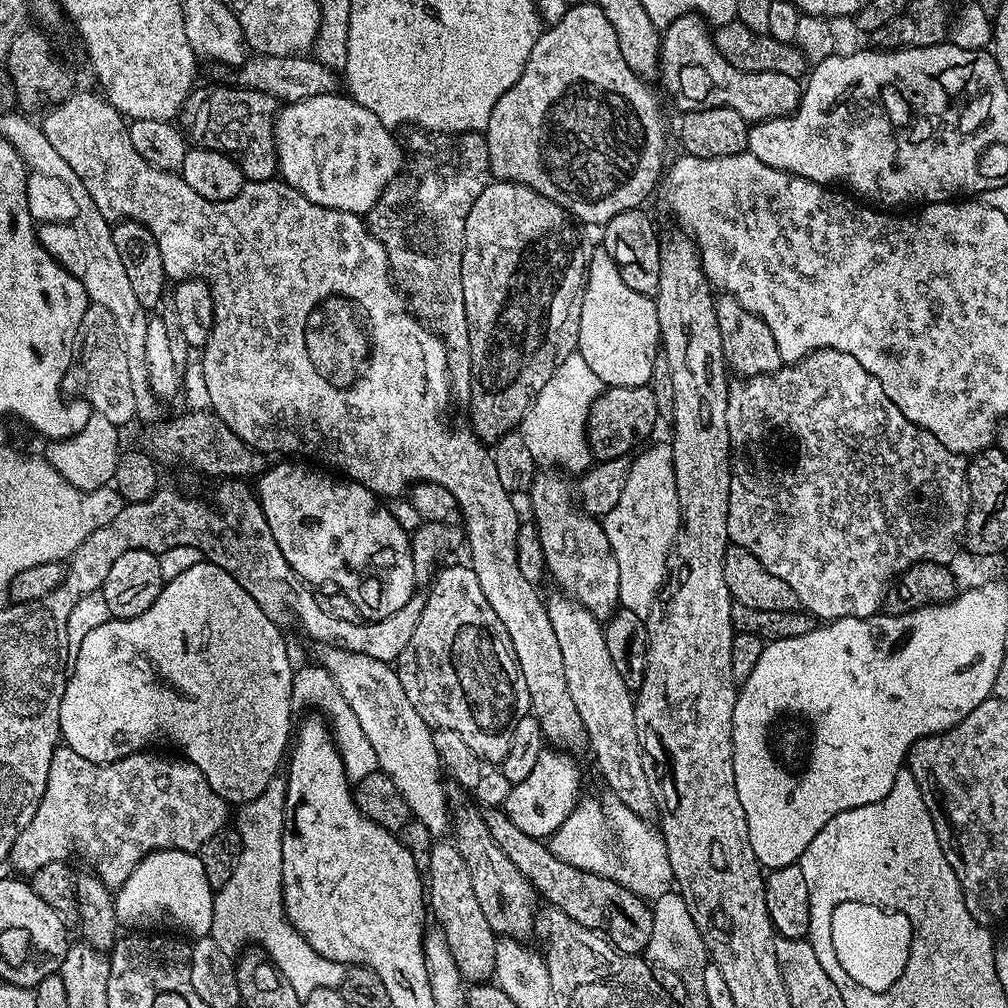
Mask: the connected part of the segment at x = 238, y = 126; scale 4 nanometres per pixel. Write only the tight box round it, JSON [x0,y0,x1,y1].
[178,84,278,181]

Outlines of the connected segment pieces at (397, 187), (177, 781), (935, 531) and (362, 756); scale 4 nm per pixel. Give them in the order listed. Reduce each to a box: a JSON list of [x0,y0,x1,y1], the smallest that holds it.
[[366,131,492,406],[10,750,229,890],[726,348,966,622],[292,663,380,782]]

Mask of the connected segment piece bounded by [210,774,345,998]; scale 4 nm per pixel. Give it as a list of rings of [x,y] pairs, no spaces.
[[[278,774],[260,794],[239,805],[240,813],[237,816],[235,813],[234,827],[240,836],[240,860],[234,866],[234,874],[230,874],[230,882],[215,889],[210,935],[229,950],[235,950],[239,944],[248,944],[251,940],[261,944],[263,955],[276,965],[276,969],[303,998],[314,990],[339,989],[344,982],[345,965],[314,950],[284,914],[282,834],[287,789],[287,779]]]

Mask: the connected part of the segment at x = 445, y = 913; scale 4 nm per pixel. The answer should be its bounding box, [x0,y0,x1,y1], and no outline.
[426,839,497,982]

